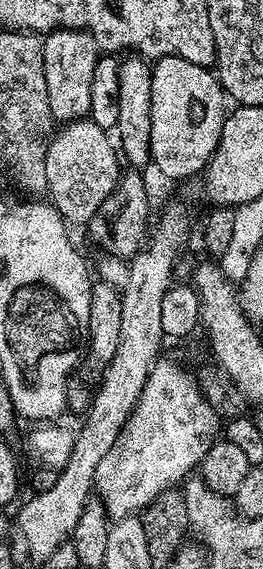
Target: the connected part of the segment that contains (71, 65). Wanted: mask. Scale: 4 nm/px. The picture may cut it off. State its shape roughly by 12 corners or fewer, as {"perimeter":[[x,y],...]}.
{"perimeter":[[57,28],[43,42],[53,121],[85,119],[94,38]]}

